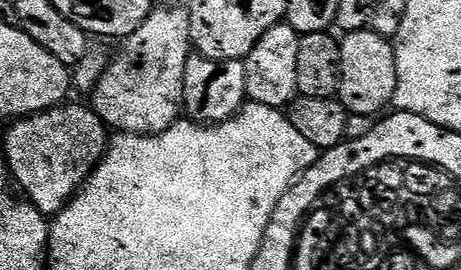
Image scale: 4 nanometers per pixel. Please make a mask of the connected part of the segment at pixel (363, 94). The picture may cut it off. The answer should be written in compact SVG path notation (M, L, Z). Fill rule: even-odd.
M369 27L345 34L339 44L339 63L341 77L336 97L347 114L359 113L365 117L378 115L383 112L381 109L385 105L389 106L393 102L396 91L396 59L393 44L387 38L376 35Z

